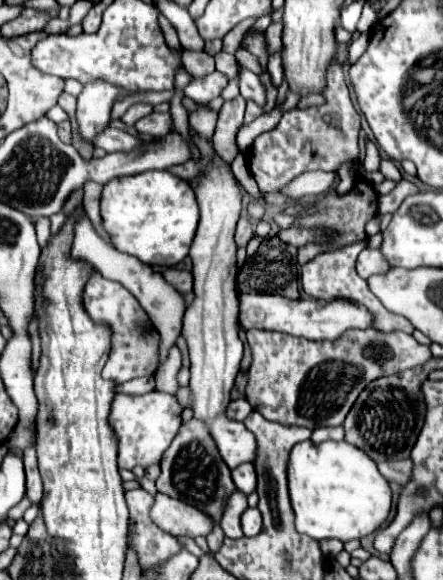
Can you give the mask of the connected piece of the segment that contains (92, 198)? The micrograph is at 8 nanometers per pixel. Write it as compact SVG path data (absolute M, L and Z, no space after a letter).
M86 181L84 183L84 209L86 209L86 215L88 219L92 221L94 229L98 231L98 235L102 239L106 239L106 243L110 243L110 237L106 235L104 227L102 227L102 217L100 217L100 209L98 209L98 203L100 203L100 193L102 193L102 185L94 183L94 181Z

